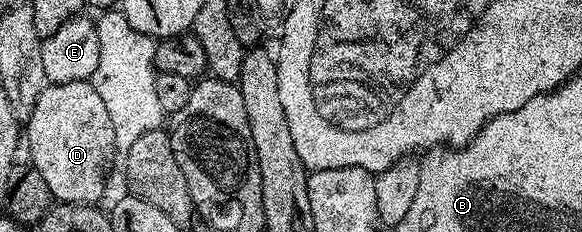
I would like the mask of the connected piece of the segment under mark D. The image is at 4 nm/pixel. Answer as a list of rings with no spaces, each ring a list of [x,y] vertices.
[[[90,81],[46,85],[25,122],[25,146],[29,148],[30,163],[45,179],[56,201],[90,205],[99,202],[117,149],[109,110]]]

